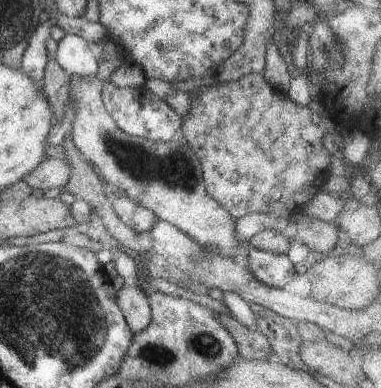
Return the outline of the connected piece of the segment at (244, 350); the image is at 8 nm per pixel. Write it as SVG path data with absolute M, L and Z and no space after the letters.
M216 314L215 318L226 328L238 346L240 357L245 360L266 360L271 349L268 338L255 329L242 325L230 314Z

